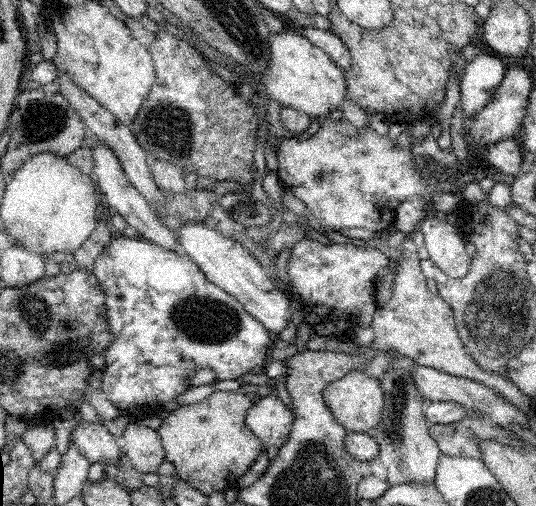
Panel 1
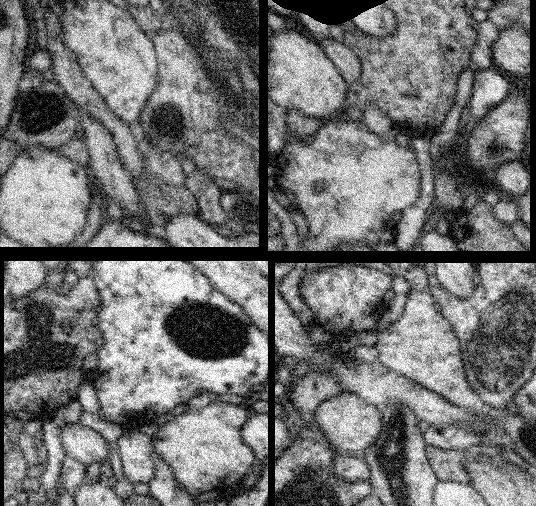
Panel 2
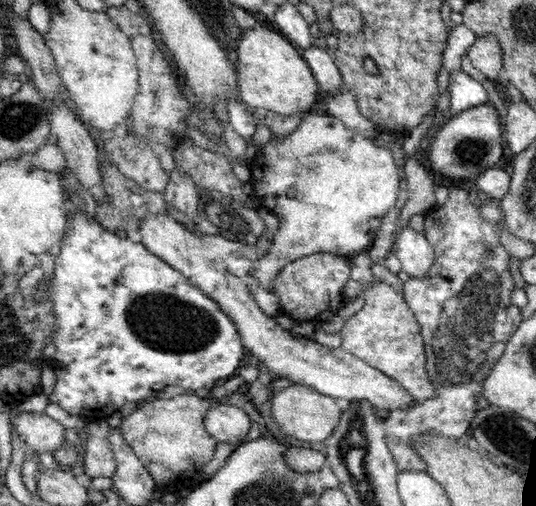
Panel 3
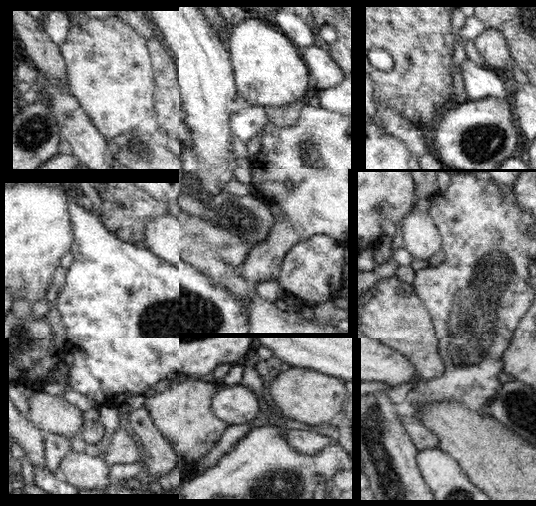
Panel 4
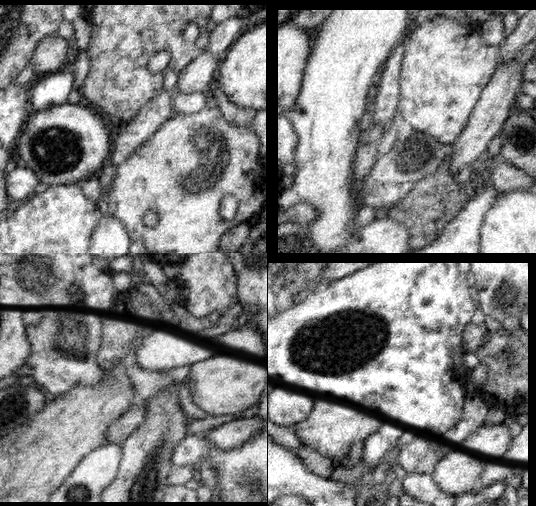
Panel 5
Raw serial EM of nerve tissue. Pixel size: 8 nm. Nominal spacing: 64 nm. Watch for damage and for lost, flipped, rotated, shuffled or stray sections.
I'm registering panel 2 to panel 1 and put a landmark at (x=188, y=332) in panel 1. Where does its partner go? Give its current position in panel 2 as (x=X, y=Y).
(x=188, y=342)

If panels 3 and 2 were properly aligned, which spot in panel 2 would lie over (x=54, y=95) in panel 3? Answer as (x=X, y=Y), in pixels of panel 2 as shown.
(x=76, y=89)

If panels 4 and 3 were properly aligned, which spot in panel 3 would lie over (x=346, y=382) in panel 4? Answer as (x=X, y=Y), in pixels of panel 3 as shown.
(x=339, y=402)

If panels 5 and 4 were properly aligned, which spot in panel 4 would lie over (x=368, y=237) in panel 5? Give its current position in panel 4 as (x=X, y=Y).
(x=178, y=228)

